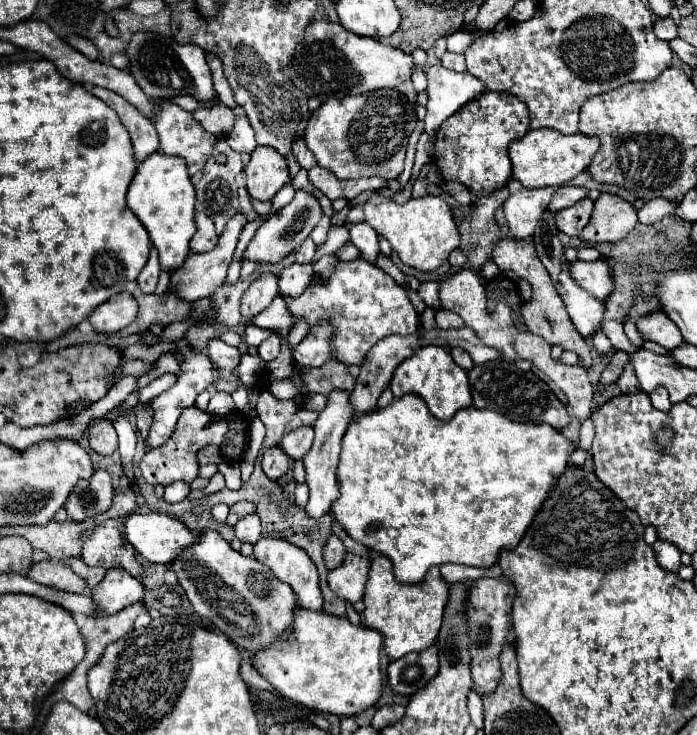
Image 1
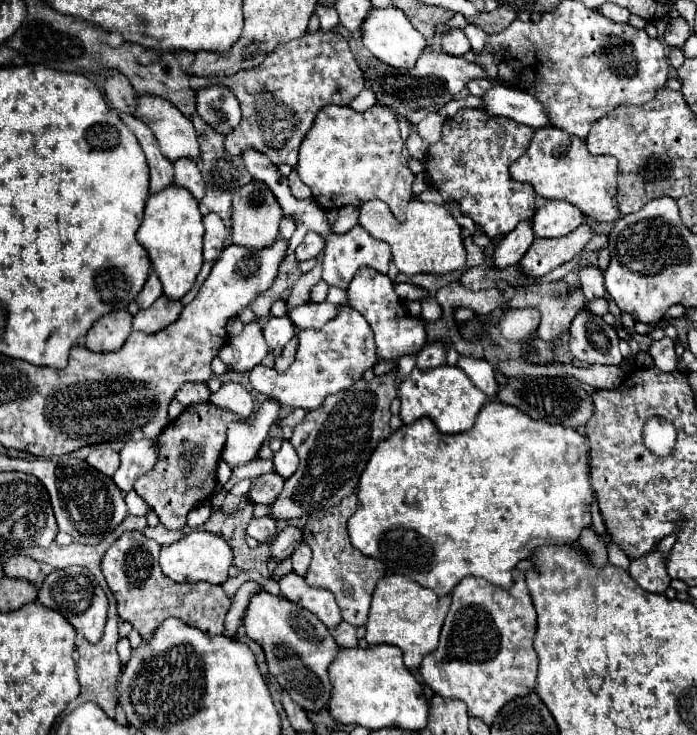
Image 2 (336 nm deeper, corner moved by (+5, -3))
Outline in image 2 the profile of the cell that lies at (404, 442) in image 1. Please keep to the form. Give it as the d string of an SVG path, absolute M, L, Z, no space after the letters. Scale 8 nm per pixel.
M497 401L485 403L483 409L477 415L475 425L469 431L457 433L457 435L441 435L431 419L421 417L415 423L403 425L399 431L391 433L391 437L387 441L381 441L377 445L377 449L373 451L373 455L371 455L371 459L369 459L369 463L367 463L367 467L365 467L361 479L359 479L359 487L357 487L359 489L357 491L359 507L349 519L349 539L363 555L385 563L389 573L405 575L405 577L417 581L419 585L433 589L439 597L449 595L453 591L453 587L467 575L487 579L489 583L495 583L495 585L507 589L509 585L513 585L511 571L515 569L515 565L523 559L529 559L535 553L537 547L575 543L579 539L581 531L591 527L589 507L593 503L593 489L591 489L591 483L589 483L587 457L589 457L587 439L581 437L575 429L529 419L529 415L517 411L517 407L509 407L507 403L497 403Z

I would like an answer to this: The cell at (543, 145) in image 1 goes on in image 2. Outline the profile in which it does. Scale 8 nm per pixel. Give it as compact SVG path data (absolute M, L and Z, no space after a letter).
M541 127L535 131L533 141L523 157L511 165L511 177L521 183L529 183L543 199L565 199L577 205L583 215L611 223L619 217L617 209L617 159L611 155L591 155L585 141L573 135L565 135L557 127Z

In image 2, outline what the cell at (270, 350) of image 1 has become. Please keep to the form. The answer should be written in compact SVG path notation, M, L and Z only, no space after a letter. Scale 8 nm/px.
M269 317L269 321L263 325L265 341L271 349L285 347L285 343L293 337L295 327L289 317Z

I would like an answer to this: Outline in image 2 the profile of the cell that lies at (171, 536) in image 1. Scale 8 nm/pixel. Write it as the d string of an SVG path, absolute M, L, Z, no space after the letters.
M191 531L189 535L185 535L181 541L161 547L161 557L159 557L159 565L163 569L163 573L167 577L171 577L177 583L215 583L221 585L229 579L227 569L233 565L233 551L231 545L209 531Z

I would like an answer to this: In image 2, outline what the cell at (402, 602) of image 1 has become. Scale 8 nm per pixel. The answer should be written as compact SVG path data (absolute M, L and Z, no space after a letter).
M387 575L375 587L367 629L367 643L369 645L395 645L403 651L403 661L407 669L419 669L425 655L437 649L439 633L449 611L451 597L439 597L433 591L421 587L419 583L407 579L405 575Z

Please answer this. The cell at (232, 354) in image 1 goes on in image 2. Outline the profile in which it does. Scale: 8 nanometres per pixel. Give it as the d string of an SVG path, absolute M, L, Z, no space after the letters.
M349 305L339 307L339 317L329 321L323 329L299 331L298 341L297 357L287 371L279 373L273 369L265 369L263 365L257 365L253 371L249 371L251 385L259 393L273 397L287 407L301 407L307 411L317 409L327 395L349 389L363 377L367 369L373 369L377 365L373 329L369 327L367 319L363 319L363 315Z

